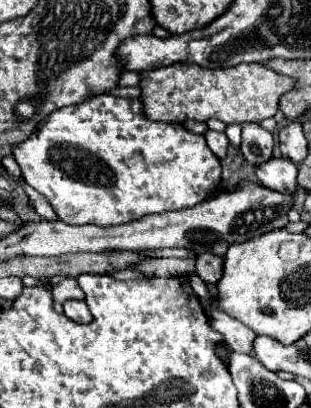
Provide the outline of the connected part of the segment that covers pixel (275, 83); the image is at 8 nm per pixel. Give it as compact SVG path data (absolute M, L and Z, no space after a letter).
M174 63L162 69L142 73L142 103L146 117L154 121L206 121L210 117L222 123L258 123L274 117L278 101L286 91L294 89L294 79L276 73L260 63L242 63L226 69L204 69L194 63Z

